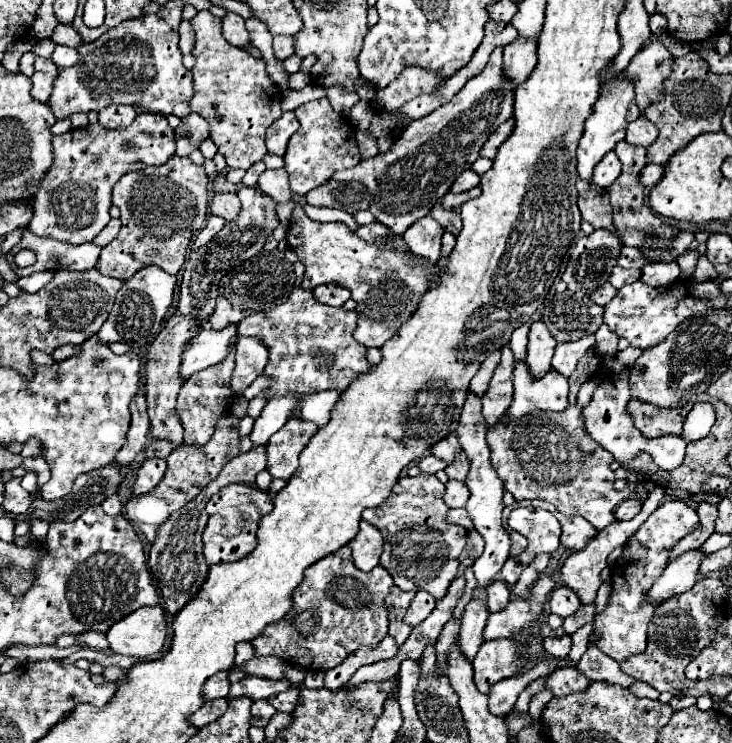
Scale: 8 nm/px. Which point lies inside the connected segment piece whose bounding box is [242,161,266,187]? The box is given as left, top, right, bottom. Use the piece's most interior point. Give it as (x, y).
(251, 177)

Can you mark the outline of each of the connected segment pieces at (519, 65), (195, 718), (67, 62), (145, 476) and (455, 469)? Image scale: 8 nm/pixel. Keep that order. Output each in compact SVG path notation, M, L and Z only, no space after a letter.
M516 39L504 47L504 77L514 87L524 83L536 67L536 41Z
M212 699L212 701L206 701L196 713L190 715L190 723L192 723L194 727L204 727L204 725L216 721L220 715L224 715L226 707L228 707L226 699Z
M56 45L54 53L52 53L52 61L60 69L72 67L74 63L78 63L78 49L76 47L68 47L68 45Z
M154 455L152 459L146 459L144 465L138 469L138 479L134 485L134 495L148 493L152 487L156 487L166 471L166 459Z
M462 451L460 455L456 455L456 459L444 469L446 475L450 479L456 479L456 481L466 481L468 477L468 471L470 471L470 461L466 459L466 453Z

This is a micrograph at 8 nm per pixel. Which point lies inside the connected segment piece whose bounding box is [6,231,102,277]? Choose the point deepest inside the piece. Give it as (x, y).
(51, 254)

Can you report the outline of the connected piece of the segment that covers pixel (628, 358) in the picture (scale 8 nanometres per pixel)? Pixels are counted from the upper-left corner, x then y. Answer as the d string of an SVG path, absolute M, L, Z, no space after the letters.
M628 347L628 349L624 349L624 351L618 351L618 361L620 363L624 363L624 365L632 365L634 361L636 361L636 357L638 355L642 355L642 351L638 351L638 347Z

